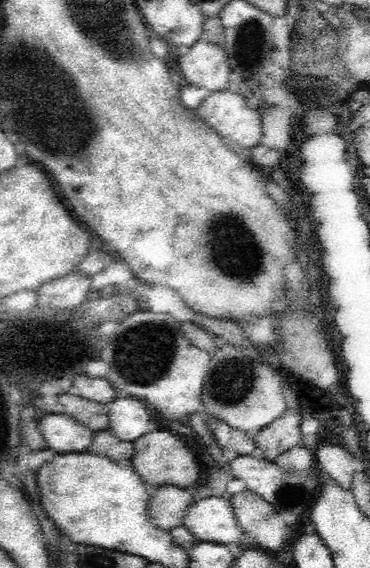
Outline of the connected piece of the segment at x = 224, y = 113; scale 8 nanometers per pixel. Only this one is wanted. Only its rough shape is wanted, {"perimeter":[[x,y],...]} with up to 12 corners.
{"perimeter":[[213,92],[197,114],[233,148],[263,140],[263,112]]}

